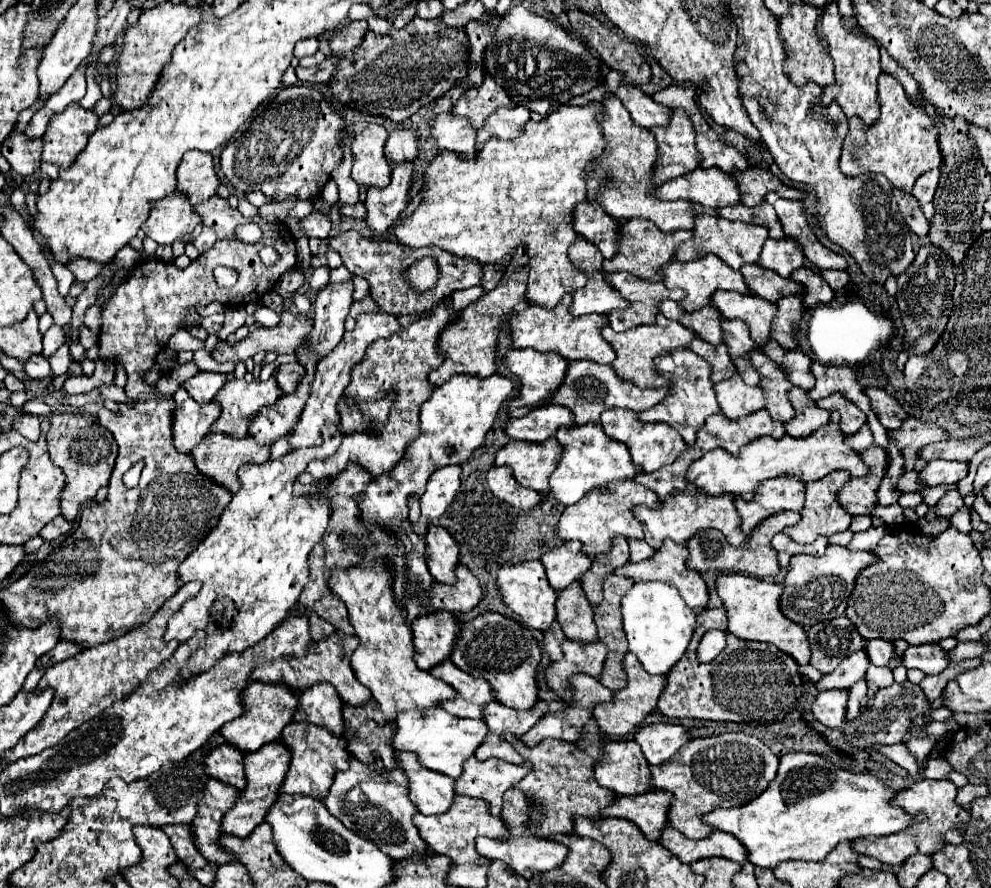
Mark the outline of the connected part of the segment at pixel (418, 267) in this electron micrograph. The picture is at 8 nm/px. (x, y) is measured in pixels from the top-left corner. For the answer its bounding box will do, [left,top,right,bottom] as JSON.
[404,258,440,292]

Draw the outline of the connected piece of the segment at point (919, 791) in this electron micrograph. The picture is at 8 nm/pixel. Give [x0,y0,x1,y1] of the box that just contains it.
[852,778,970,866]

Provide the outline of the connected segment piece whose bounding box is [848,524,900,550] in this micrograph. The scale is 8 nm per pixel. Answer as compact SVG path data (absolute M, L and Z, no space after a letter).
M882 524L878 528L868 528L866 532L856 532L852 542L848 544L850 550L874 550L880 542L880 538L890 531L899 529L898 525Z

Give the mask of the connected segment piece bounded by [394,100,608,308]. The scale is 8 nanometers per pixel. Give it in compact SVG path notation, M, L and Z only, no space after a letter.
M596 100L584 106L564 104L540 122L528 120L524 124L524 132L510 142L490 138L472 160L464 160L458 154L440 152L426 170L424 200L414 214L404 220L404 224L394 228L398 242L412 248L436 244L456 256L468 256L482 264L510 262L514 248L526 244L530 256L528 300L554 308L564 294L574 294L588 282L584 270L570 262L568 250L578 238L576 230L572 230L572 210L580 202L588 202L588 166L596 162L596 158L600 158L608 146L602 126L596 120L600 114L604 114L604 106Z

